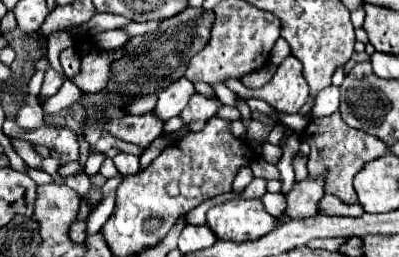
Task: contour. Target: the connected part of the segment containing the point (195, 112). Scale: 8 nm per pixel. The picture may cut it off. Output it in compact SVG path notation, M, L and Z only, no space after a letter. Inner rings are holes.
M196 94L196 96L192 96L192 100L188 102L188 106L180 112L180 118L182 118L182 122L188 126L190 122L196 122L196 120L202 120L202 122L206 122L206 120L210 120L214 114L216 114L216 110L222 106L222 102L220 100L208 100L208 98L204 98L202 94Z

